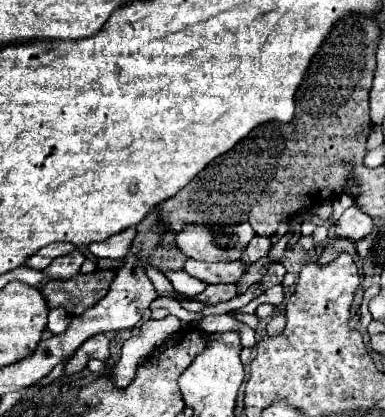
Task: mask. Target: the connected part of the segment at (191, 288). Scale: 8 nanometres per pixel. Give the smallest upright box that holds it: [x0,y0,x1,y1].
[162,270,208,297]

